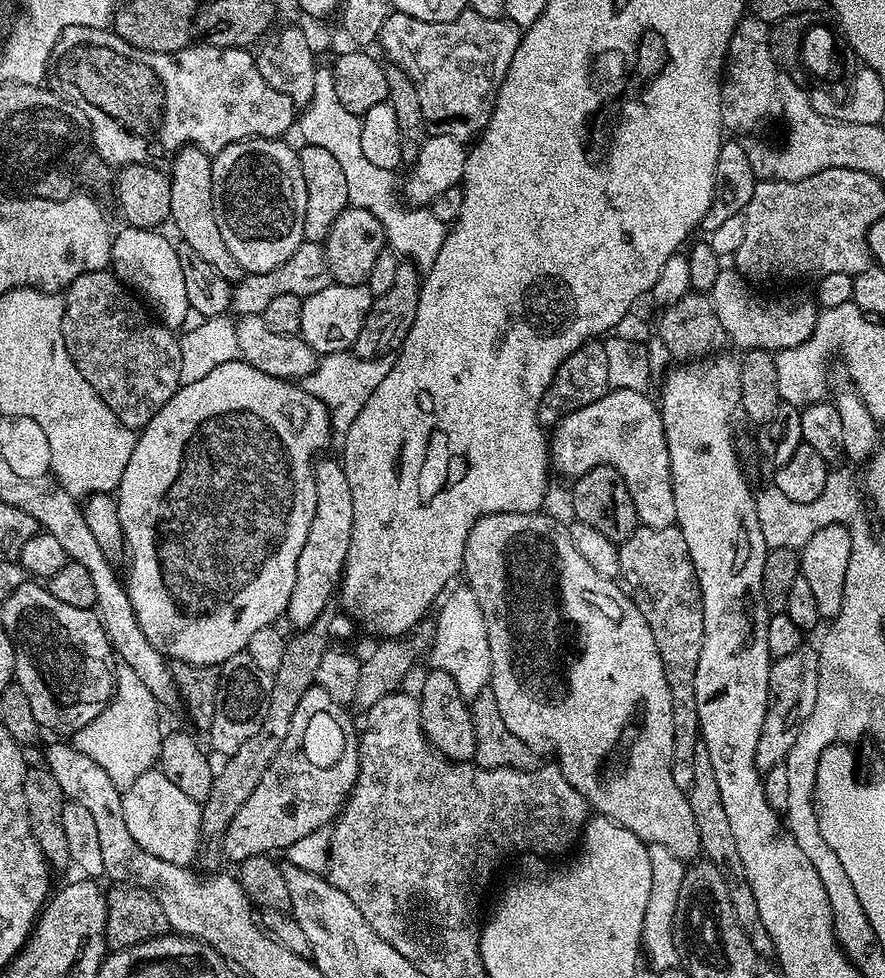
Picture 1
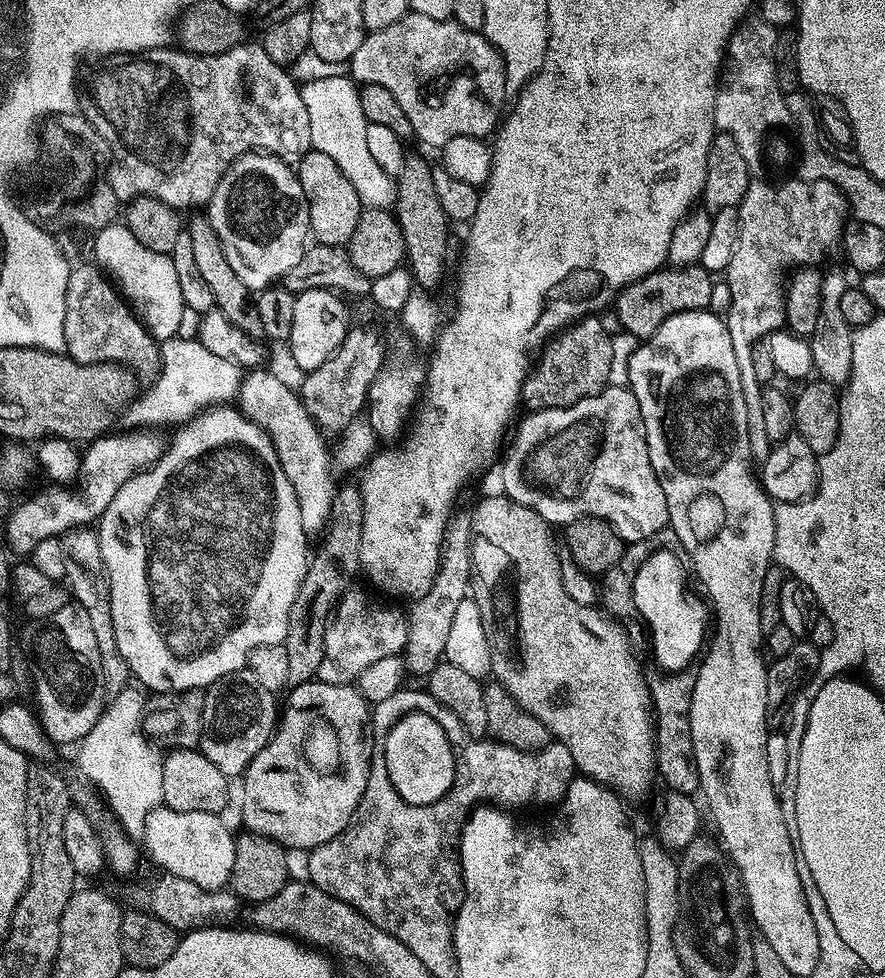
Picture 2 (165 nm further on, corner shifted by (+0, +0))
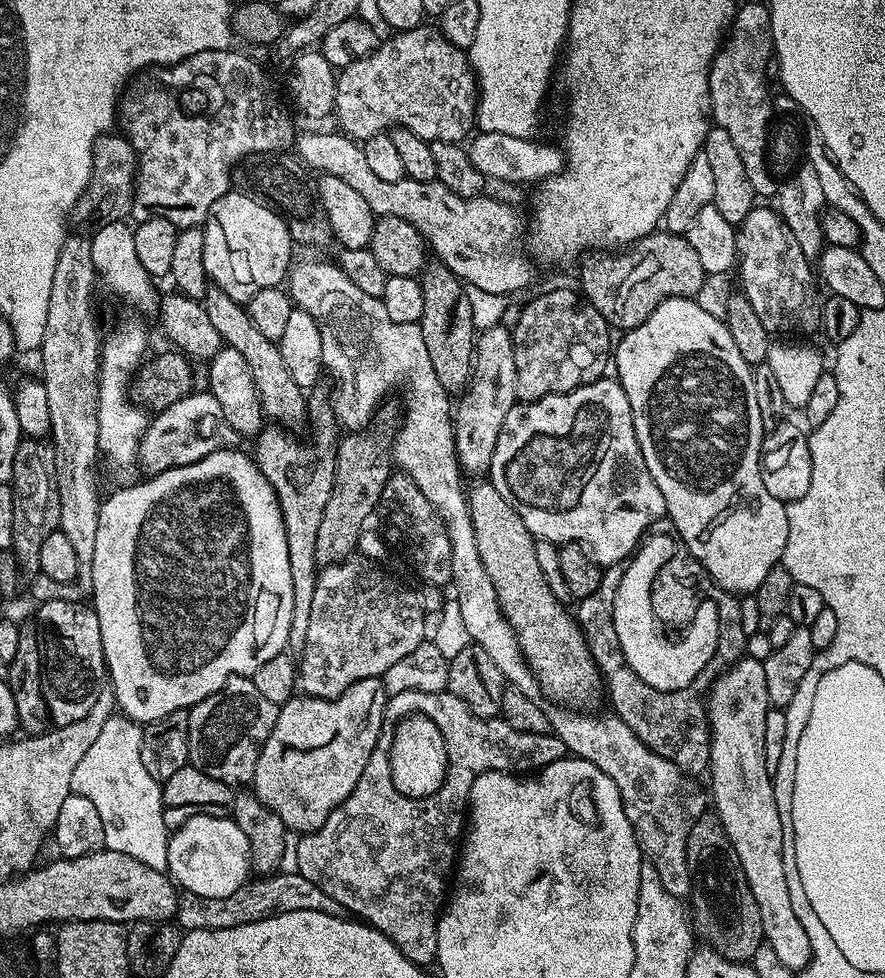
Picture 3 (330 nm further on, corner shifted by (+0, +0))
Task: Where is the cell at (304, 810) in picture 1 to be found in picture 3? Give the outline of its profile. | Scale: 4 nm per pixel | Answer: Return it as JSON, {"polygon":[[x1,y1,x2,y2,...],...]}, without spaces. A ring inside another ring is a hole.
{"polygon":[[371,676,354,682,354,686,350,686,341,696,335,696,332,700,296,694,279,705,280,713,276,725,270,738,266,738,260,748,250,784,255,796,270,810,274,810,278,818,282,818,285,828,296,834,317,832,336,807,346,802,346,798,350,798,380,737,384,707,388,705,388,698,389,693,384,691,383,679]]}

